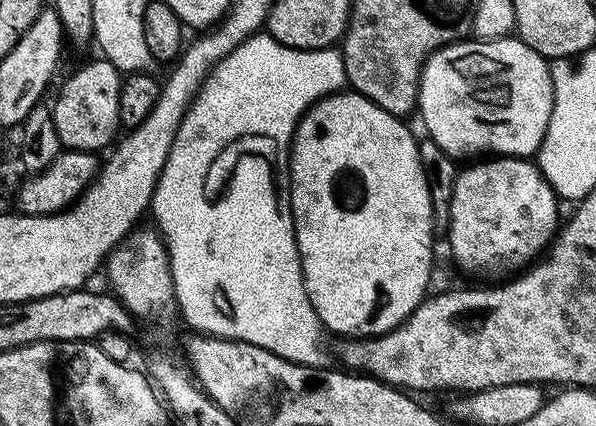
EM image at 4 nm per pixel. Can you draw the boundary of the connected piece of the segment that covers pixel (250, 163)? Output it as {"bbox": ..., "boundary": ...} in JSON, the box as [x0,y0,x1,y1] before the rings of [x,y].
{"bbox":[152,34,347,360],"boundary":[[[255,34],[236,46],[225,58],[219,60],[206,78],[206,83],[194,97],[194,103],[180,122],[180,130],[176,134],[176,142],[172,142],[172,150],[168,154],[168,162],[158,179],[152,201],[153,223],[166,242],[166,251],[170,253],[170,269],[174,279],[174,297],[178,300],[181,319],[191,324],[193,331],[207,336],[223,336],[226,340],[243,340],[249,344],[260,346],[269,352],[275,352],[286,360],[298,360],[298,352],[310,352],[318,340],[318,332],[323,326],[318,320],[316,310],[312,310],[312,302],[306,293],[302,277],[302,263],[298,257],[298,243],[294,237],[294,215],[290,213],[290,143],[294,141],[294,131],[306,109],[317,104],[323,96],[343,91],[347,87],[344,58],[337,47],[317,48],[316,50],[300,50],[289,48],[276,42],[269,34]]]}

